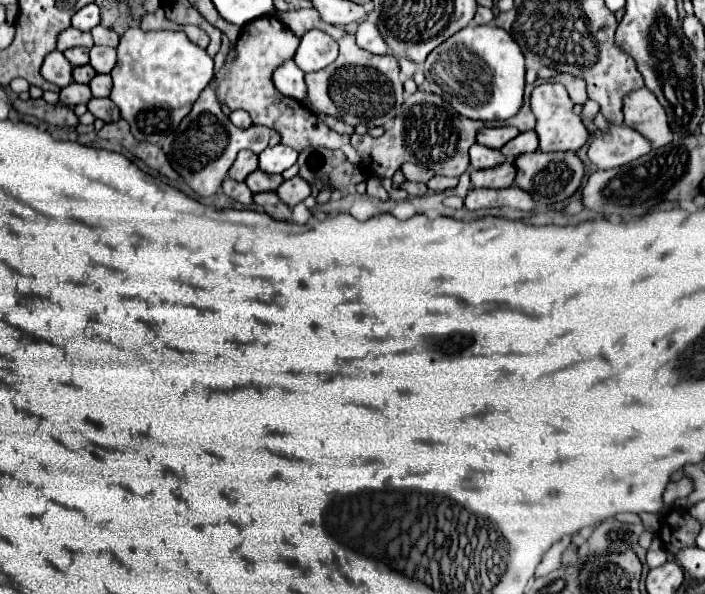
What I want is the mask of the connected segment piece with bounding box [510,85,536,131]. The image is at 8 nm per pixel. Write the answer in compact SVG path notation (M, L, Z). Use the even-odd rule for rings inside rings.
M526 85L524 107L520 109L520 113L518 113L516 117L510 119L510 125L516 125L516 129L520 129L520 131L530 131L530 129L534 129L534 123L536 123L536 117L534 117L532 109L530 109L530 103L528 103L528 95L530 95L530 91L532 91L532 87Z

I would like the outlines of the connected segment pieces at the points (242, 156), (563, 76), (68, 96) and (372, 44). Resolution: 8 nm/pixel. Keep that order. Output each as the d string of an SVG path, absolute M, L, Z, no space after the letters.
M240 151L236 163L228 171L228 177L234 181L244 181L256 169L258 169L258 155L252 151Z
M560 73L556 79L568 89L568 95L570 95L572 103L584 105L584 101L588 97L586 97L586 83L580 77L574 77L574 75L568 75L568 73Z
M70 83L68 87L60 89L60 103L74 107L78 103L88 103L92 99L90 95L90 87L88 85L80 85L80 83Z
M368 19L358 25L356 43L358 43L362 49L366 49L366 51L370 51L370 53L374 53L374 55L386 55L386 53L388 53L388 45L384 43L384 39L382 39L376 23L374 23L374 21L368 21Z

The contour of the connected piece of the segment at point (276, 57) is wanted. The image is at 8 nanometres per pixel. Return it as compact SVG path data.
M260 17L252 23L242 27L242 33L236 41L238 57L228 67L220 69L216 73L216 95L230 111L244 109L254 125L266 125L270 129L276 129L282 137L282 143L292 147L294 151L304 151L306 147L326 147L326 149L340 149L350 163L360 163L360 153L350 145L350 135L340 135L332 129L328 129L306 105L302 105L296 99L284 97L272 83L272 73L276 67L280 67L284 61L292 59L296 49L300 45L300 39L284 25L278 17Z

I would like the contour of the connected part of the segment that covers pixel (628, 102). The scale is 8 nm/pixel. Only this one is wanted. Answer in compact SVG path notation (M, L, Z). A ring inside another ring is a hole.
M646 87L624 97L624 123L644 135L652 147L664 147L672 141L666 111Z

